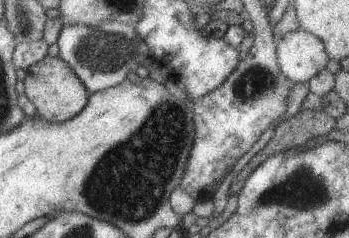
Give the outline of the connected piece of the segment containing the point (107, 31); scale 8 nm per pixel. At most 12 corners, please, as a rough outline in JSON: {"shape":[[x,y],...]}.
{"shape":[[68,24],[58,56],[89,93],[137,68],[134,25]]}

